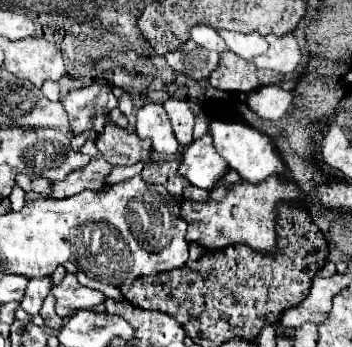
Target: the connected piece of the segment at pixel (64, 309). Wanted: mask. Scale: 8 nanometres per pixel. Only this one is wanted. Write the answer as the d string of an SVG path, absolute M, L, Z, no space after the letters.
M66 274L64 280L52 288L52 294L56 296L56 314L60 318L70 318L70 314L78 310L92 310L106 298L100 290L82 286L74 274Z

